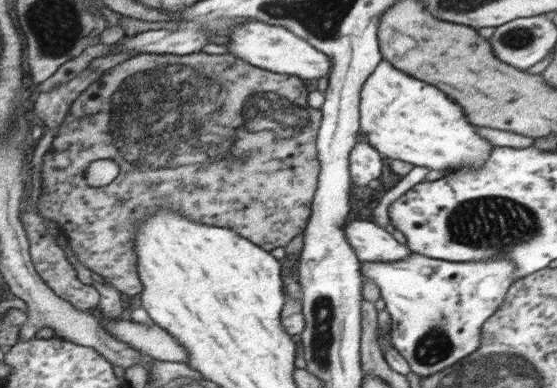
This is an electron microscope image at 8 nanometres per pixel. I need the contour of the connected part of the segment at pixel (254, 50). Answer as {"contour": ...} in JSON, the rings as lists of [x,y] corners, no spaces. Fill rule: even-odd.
{"contour":[[[248,21],[231,31],[229,37],[230,40],[225,45],[228,47],[229,53],[233,53],[233,55],[253,66],[273,72],[295,75],[304,80],[325,78],[331,72],[329,56],[312,47],[303,37],[297,36],[283,26],[271,26],[271,24],[263,24],[263,22]]]}

